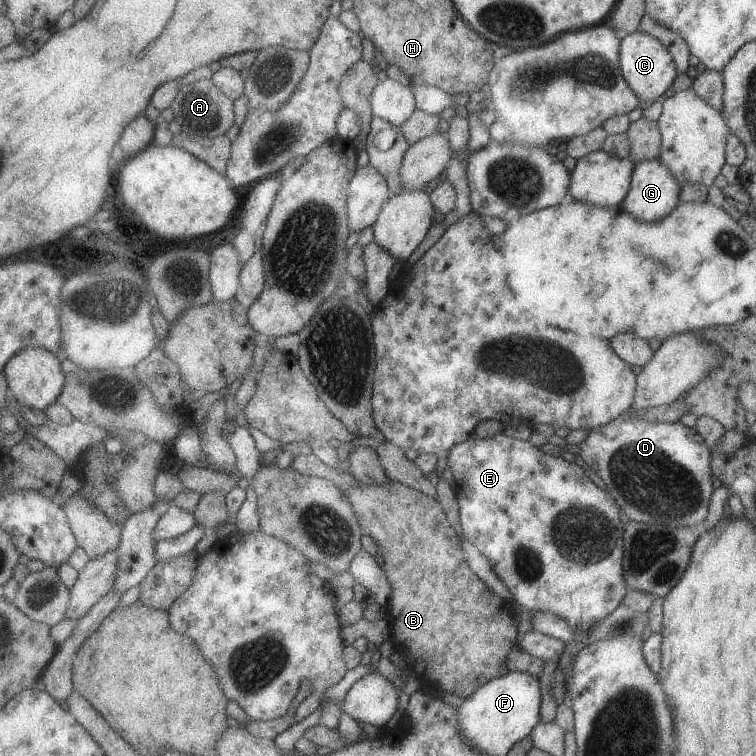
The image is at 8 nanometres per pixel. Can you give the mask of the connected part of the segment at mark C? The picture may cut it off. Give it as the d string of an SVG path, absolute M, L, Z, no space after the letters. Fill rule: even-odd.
M636 31L622 38L619 42L618 62L621 76L629 90L645 105L657 101L671 87L677 74L667 48L659 40L643 32Z

